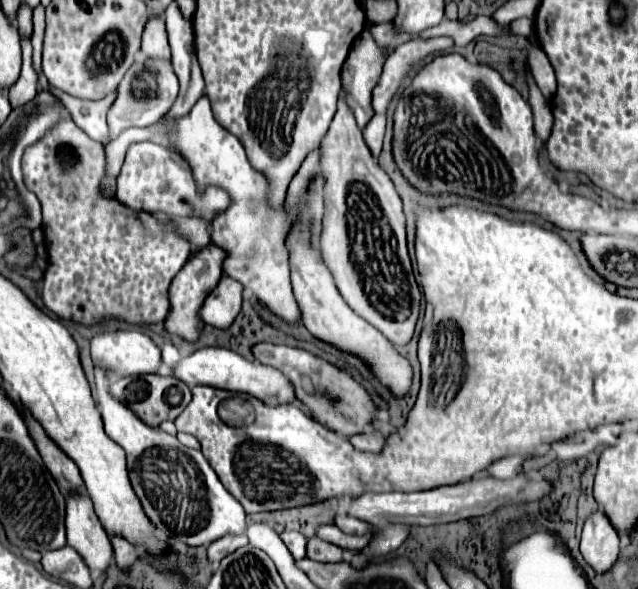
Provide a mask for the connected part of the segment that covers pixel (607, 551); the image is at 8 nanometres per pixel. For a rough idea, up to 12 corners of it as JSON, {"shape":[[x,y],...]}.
{"shape":[[599,509],[581,533],[581,555],[595,573],[619,559],[619,535]]}

